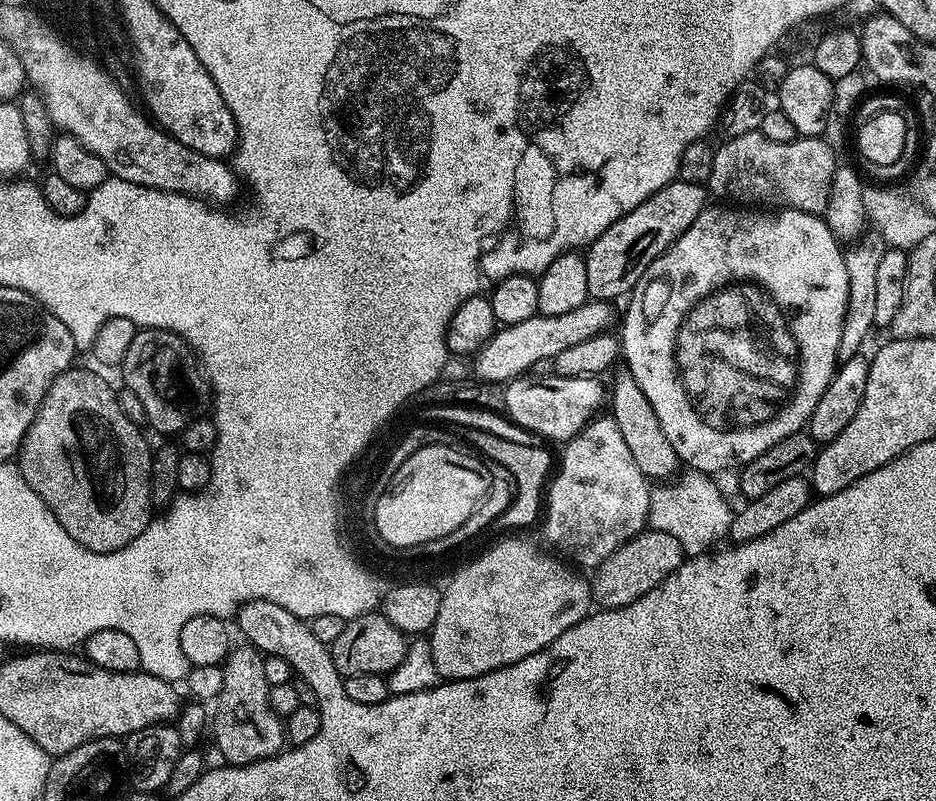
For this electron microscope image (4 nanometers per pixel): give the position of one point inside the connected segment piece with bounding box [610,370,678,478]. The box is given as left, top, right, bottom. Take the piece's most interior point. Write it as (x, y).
(631, 411)

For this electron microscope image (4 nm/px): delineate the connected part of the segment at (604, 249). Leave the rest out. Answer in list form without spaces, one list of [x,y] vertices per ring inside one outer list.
[[[677,178],[662,190],[658,190],[646,202],[630,210],[630,214],[618,218],[614,226],[607,228],[586,249],[584,261],[589,297],[609,302],[616,302],[619,296],[627,297],[642,278],[642,274],[646,274],[648,267],[696,221],[709,200],[705,185]]]

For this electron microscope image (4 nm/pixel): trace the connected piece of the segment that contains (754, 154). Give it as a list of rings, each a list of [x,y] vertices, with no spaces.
[[[759,130],[727,137],[721,148],[717,147],[713,154],[713,170],[706,183],[706,188],[720,202],[735,202],[740,206],[767,206],[772,210],[789,208],[795,212],[823,214],[828,209],[830,186],[838,167],[837,149],[824,142],[821,148],[800,148],[796,144],[770,142]]]

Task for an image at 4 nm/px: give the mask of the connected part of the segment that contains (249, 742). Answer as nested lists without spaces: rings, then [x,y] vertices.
[[[247,642],[241,645],[233,647],[222,665],[222,688],[214,699],[216,717],[210,720],[211,731],[216,731],[214,747],[222,750],[228,764],[249,764],[279,756],[286,744],[285,725],[272,713],[268,702],[264,656]]]

